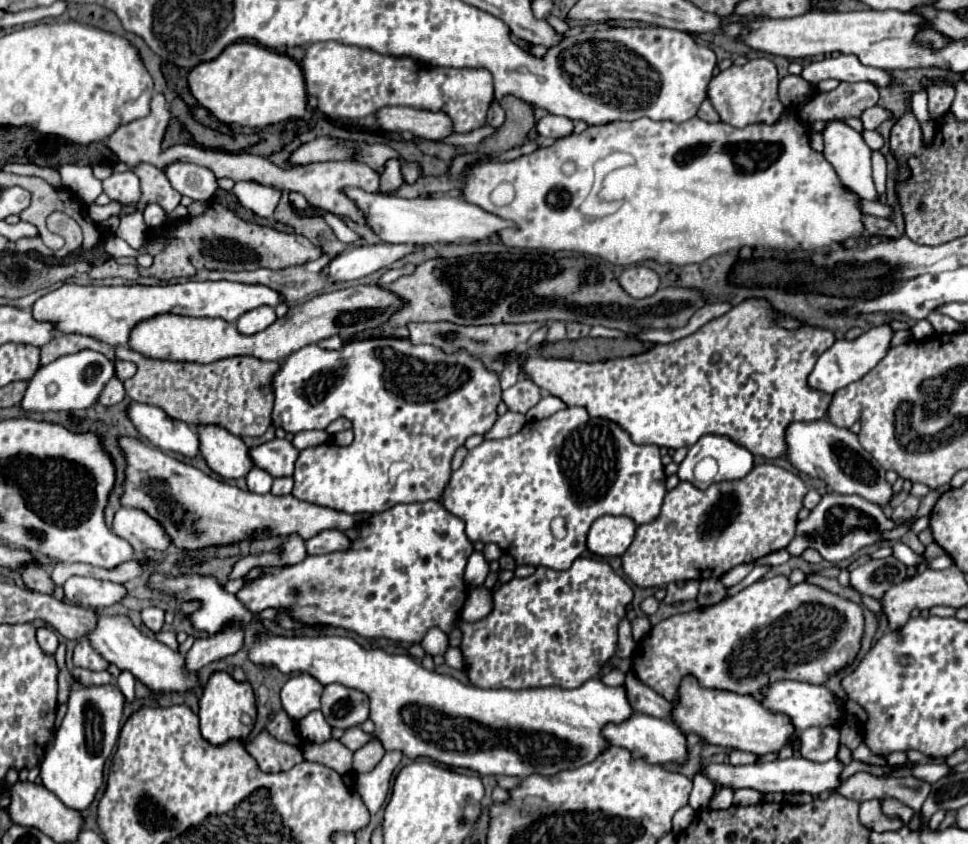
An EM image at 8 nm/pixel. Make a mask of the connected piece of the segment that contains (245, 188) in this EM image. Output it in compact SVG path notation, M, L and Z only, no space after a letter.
M254 181L236 182L233 191L241 206L249 208L261 218L271 218L281 200L281 192L277 188L263 186Z

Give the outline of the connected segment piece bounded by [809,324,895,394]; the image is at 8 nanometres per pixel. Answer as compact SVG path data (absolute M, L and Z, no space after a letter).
M881 324L881 326L869 328L855 340L837 340L829 350L825 350L819 356L813 372L809 374L809 386L815 390L823 390L827 394L835 394L837 390L849 386L851 382L861 380L869 370L873 370L885 358L885 354L891 348L893 334L895 332L889 324Z

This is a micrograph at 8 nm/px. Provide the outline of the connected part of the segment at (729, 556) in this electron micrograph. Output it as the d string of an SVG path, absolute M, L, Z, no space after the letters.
M773 464L755 466L741 480L715 482L707 490L679 482L677 488L665 494L661 514L653 522L637 526L635 540L621 556L623 570L641 588L679 580L721 578L733 566L755 562L791 542L805 492L807 486L799 476Z

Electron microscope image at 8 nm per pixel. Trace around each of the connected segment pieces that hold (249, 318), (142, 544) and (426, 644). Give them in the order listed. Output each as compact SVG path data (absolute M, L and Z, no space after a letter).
M259 306L255 310L245 312L239 322L237 322L237 330L245 336L251 336L255 332L261 332L265 328L269 328L273 322L277 320L275 310L271 306Z
M121 508L113 520L113 532L127 540L135 552L167 550L171 546L167 532L163 532L163 524L151 520L151 516L139 508Z
M429 628L427 630L427 634L425 634L425 638L421 640L421 646L423 646L423 650L427 652L427 654L431 654L431 656L435 656L435 654L443 654L445 650L447 650L447 644L449 640L447 640L447 634L443 632L443 630L439 630L439 628Z

